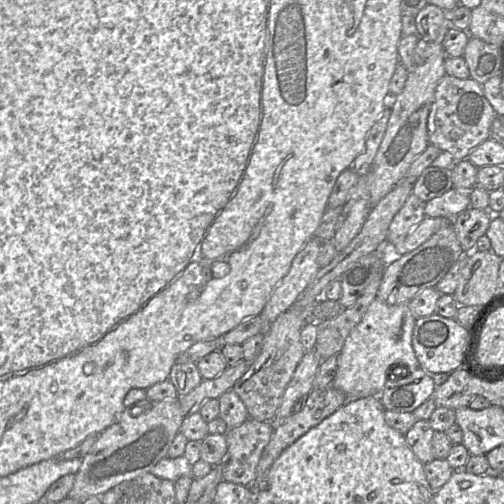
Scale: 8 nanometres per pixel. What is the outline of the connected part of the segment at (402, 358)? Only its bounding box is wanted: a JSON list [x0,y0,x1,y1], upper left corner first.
[332,298,420,401]

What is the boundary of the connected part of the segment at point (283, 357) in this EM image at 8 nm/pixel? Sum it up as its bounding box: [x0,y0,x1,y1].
[232,309,310,422]

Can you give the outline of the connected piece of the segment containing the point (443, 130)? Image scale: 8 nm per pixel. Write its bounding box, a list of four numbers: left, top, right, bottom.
[428,74,496,161]

